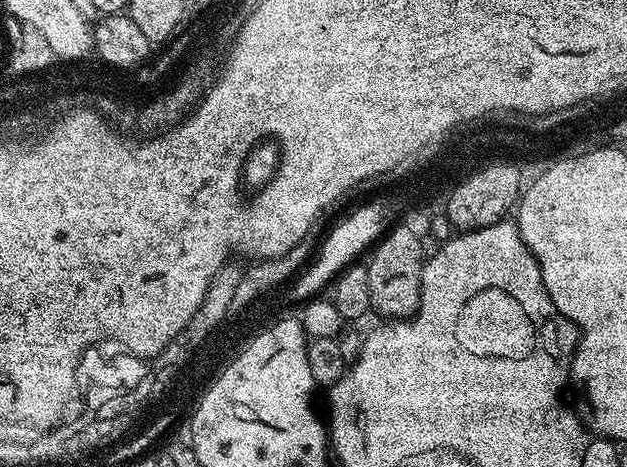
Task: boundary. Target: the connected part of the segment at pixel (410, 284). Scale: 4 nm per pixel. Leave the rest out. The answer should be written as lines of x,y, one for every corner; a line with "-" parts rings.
394,226
372,248
373,256
367,260
367,282
371,288
369,306
374,312
385,315
386,320
407,319
417,312
421,304
421,269
423,254
419,252
417,241
409,231

